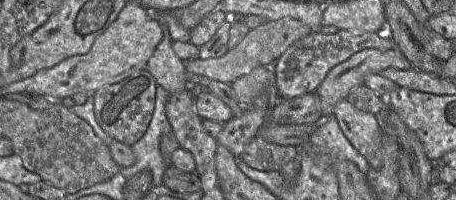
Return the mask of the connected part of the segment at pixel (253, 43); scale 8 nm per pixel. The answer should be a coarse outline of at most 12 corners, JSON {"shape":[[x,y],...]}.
{"shape":[[283,18],[254,30],[226,55],[185,62],[188,74],[232,84],[272,66],[312,33]]}

